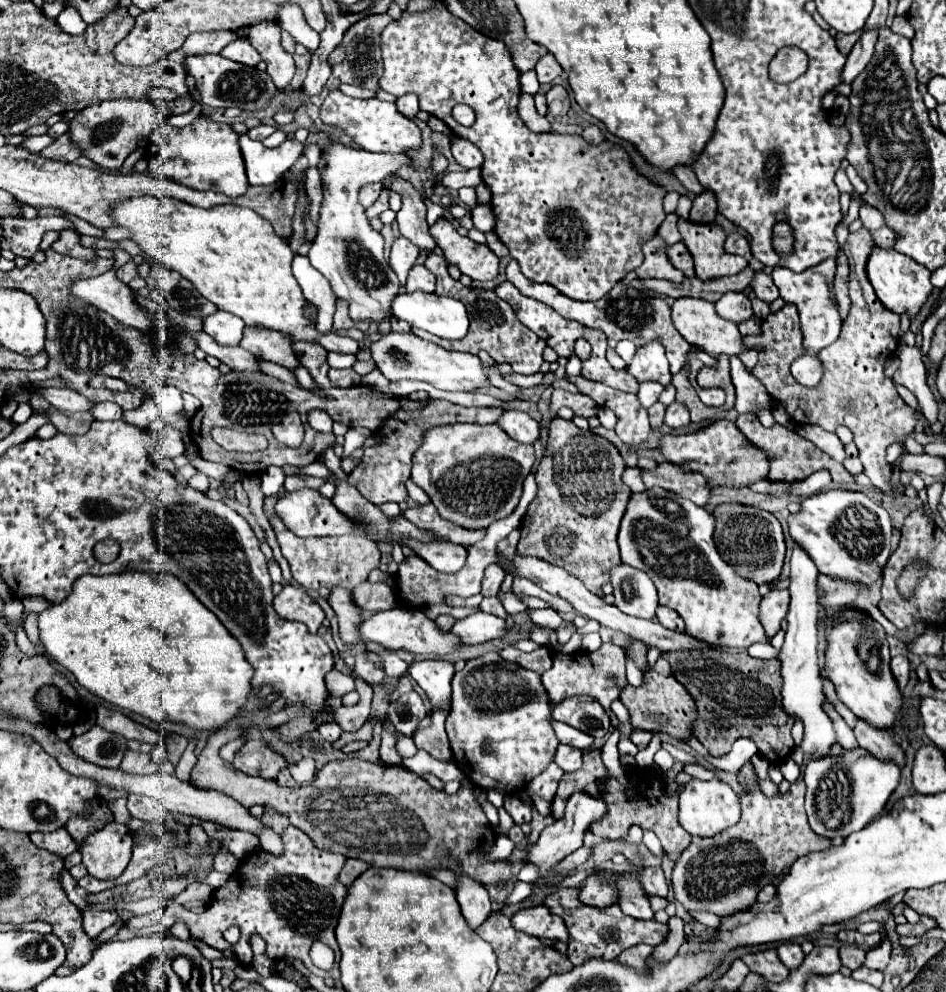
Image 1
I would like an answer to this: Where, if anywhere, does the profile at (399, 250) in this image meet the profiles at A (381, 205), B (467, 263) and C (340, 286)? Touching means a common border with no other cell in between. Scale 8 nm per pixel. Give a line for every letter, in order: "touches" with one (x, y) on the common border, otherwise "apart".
A: apart
B: apart
C: touches (395, 274)

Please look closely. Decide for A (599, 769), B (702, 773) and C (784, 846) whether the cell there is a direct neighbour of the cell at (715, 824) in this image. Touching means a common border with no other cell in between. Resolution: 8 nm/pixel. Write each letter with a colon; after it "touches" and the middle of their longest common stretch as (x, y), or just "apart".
A: touches (677, 815)
B: touches (704, 780)
C: touches (726, 828)

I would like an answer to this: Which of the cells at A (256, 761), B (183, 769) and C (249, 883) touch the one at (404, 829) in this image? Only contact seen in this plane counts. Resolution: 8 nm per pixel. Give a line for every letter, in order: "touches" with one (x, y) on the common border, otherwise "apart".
A: touches (251, 774)
B: touches (192, 768)
C: touches (315, 844)

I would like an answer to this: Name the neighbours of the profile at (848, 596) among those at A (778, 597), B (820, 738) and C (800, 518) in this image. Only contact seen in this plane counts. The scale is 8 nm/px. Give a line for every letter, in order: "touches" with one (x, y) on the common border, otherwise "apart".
A: apart
B: touches (816, 589)
C: touches (841, 580)

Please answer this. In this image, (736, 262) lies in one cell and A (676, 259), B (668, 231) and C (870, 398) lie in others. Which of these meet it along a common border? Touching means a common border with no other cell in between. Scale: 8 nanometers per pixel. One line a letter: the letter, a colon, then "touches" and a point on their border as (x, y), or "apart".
A: touches (690, 255)
B: touches (678, 230)
C: apart

